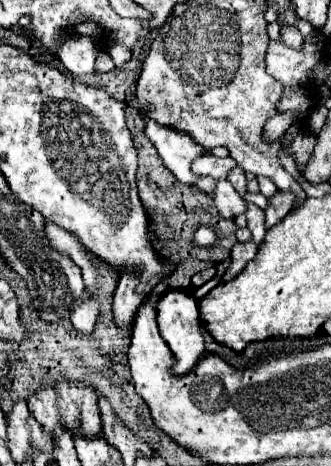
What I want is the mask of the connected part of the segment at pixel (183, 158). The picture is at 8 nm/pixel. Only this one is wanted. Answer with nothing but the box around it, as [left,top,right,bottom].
[144,119,204,183]

